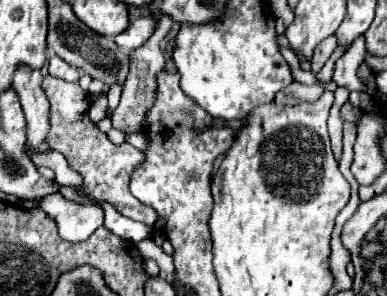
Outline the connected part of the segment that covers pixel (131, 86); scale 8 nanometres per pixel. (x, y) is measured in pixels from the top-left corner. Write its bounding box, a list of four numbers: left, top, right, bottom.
[111,17,173,133]

